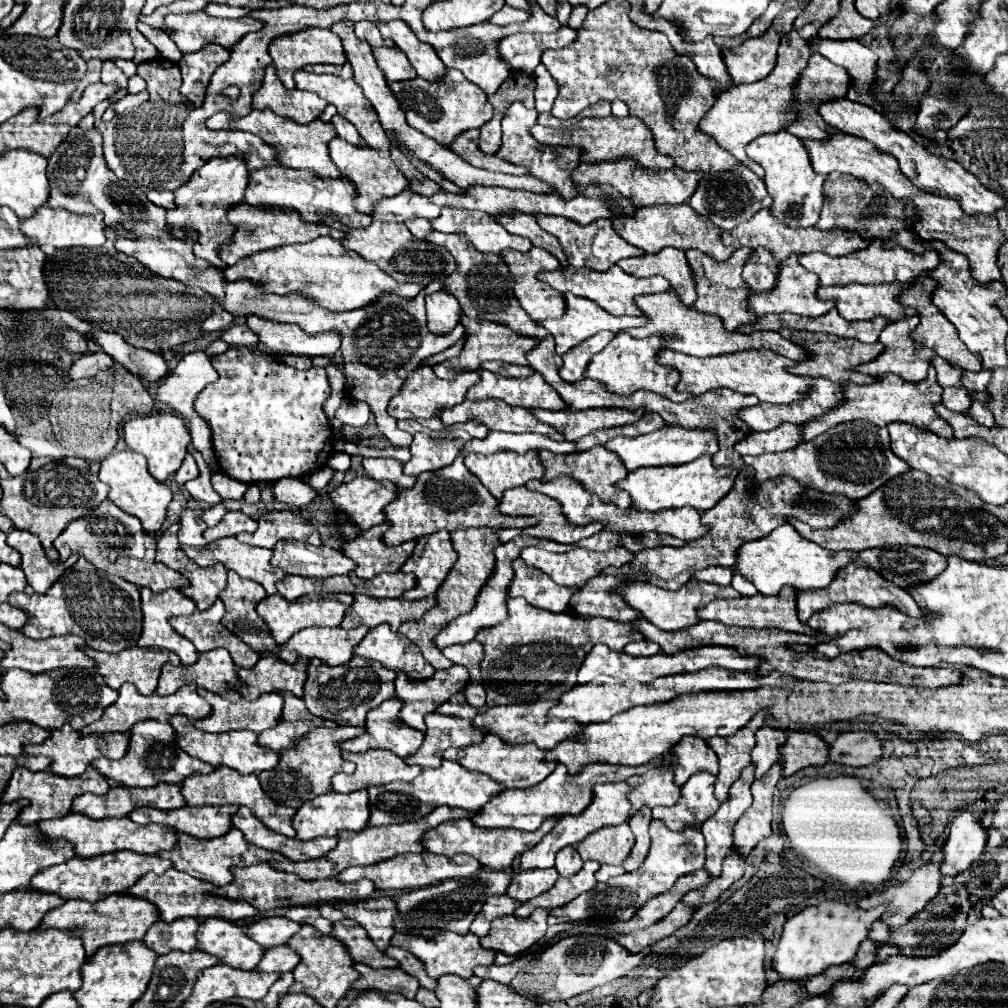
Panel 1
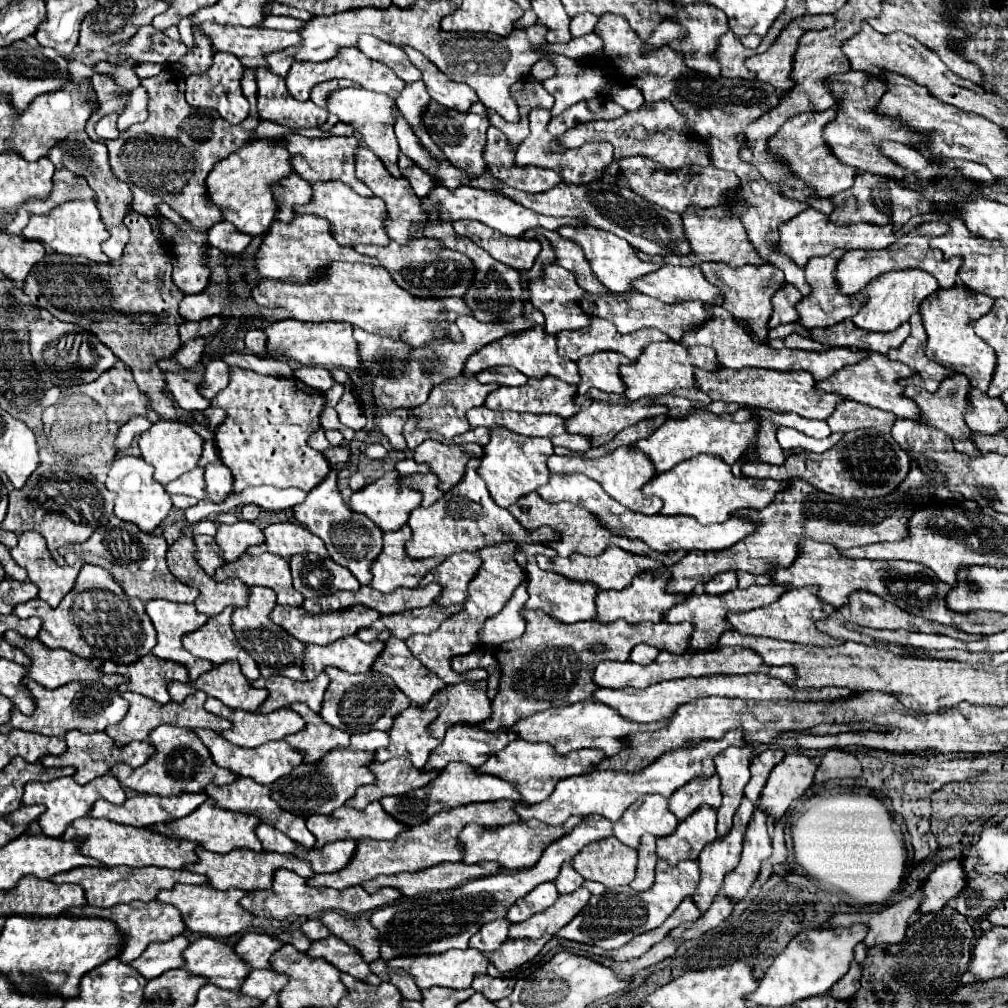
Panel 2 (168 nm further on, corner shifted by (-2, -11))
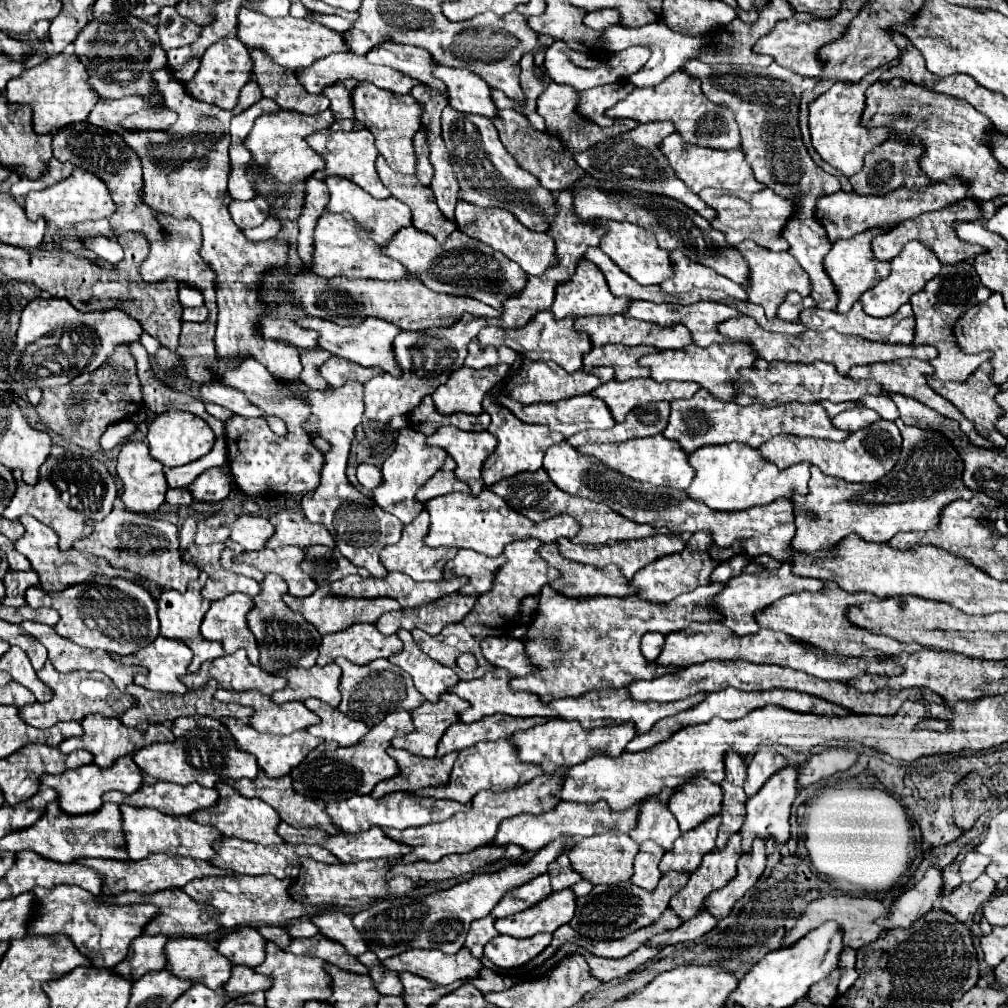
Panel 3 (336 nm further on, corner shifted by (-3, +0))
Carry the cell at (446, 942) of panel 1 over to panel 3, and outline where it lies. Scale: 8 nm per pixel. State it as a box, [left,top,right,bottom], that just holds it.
[382,947,482,985]

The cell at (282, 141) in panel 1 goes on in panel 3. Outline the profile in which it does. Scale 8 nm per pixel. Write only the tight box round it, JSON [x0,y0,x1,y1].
[306,127,390,199]

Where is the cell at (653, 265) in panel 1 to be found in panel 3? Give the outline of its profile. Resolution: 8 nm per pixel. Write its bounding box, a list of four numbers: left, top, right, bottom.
[660,251,746,301]

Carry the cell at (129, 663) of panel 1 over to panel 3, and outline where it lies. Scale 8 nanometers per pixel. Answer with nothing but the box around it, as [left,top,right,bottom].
[134,637,192,693]

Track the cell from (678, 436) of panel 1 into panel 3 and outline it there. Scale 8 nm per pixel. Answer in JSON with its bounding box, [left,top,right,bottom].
[662,389,848,453]

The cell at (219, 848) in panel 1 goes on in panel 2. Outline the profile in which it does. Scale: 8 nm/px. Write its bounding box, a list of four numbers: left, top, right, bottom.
[185,848,315,890]

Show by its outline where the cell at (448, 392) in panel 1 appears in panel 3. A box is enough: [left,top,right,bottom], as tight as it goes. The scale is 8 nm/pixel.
[434,365,508,415]

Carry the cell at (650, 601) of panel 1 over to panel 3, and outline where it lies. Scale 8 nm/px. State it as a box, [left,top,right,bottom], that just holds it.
[710,561,824,635]

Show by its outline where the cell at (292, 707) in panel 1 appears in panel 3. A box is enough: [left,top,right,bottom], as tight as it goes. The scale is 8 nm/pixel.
[304,697,368,747]

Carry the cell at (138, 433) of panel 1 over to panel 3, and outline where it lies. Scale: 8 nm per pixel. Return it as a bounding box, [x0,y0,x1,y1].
[148,409,214,467]

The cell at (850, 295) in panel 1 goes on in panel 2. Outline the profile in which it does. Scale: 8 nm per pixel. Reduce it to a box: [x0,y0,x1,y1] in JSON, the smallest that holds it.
[853,268,939,332]

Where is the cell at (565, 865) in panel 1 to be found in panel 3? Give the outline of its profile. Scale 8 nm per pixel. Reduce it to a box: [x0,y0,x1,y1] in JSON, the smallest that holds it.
[548,853,582,891]

